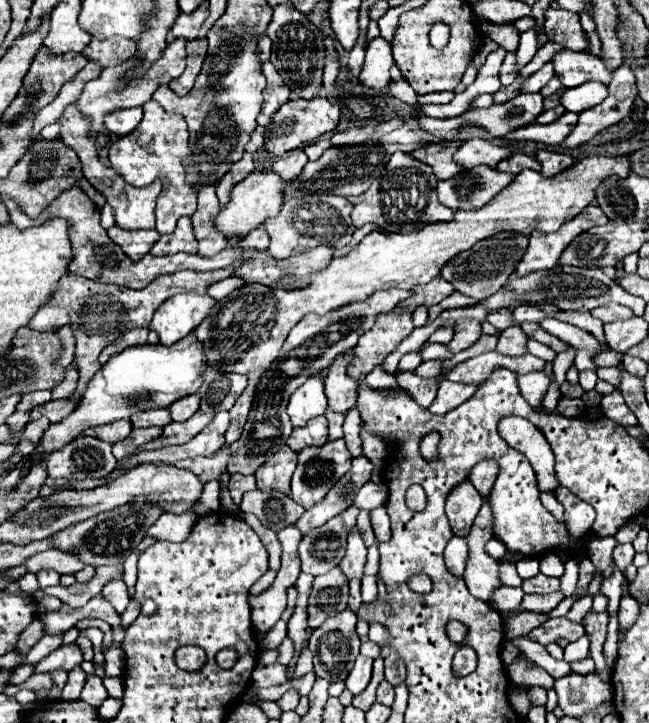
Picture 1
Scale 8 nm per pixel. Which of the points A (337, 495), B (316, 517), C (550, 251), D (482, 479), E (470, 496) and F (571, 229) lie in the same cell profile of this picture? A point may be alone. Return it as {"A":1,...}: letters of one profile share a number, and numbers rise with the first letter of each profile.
{"A":1,"B":1,"C":2,"D":3,"E":4,"F":2}

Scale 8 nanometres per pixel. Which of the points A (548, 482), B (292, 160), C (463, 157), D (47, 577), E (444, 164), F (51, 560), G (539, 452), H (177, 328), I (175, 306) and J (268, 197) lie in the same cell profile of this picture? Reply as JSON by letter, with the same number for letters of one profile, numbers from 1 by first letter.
{"A":1,"B":2,"C":3,"D":4,"E":5,"F":6,"G":1,"H":7,"I":7,"J":8}

